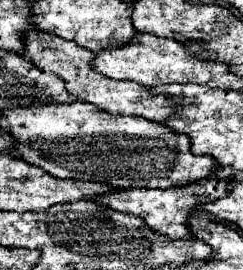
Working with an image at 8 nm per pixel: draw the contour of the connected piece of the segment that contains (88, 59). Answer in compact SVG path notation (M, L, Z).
M36 30L36 34L28 34L28 54L22 54L22 56L30 58L30 62L40 66L40 70L60 76L66 82L68 92L72 92L82 102L92 102L100 110L106 110L110 114L144 116L146 120L152 120L158 124L164 124L172 116L174 98L168 98L168 94L164 94L164 92L152 94L146 86L136 84L136 82L118 82L118 80L106 78L104 74L100 74L92 68L96 54L78 46L76 42L58 38L56 34L48 34L42 30Z

